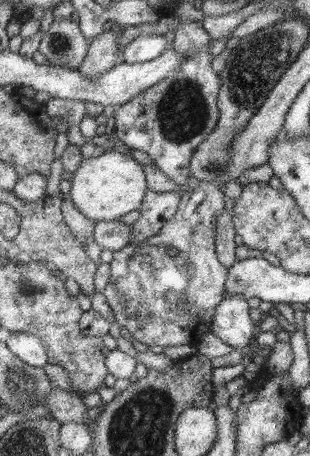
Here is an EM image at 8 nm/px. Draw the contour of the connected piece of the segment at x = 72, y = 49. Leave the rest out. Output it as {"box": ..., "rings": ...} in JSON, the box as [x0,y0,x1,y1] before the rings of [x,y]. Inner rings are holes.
{"box":[38,19,89,70],"rings":[[[60,19],[51,24],[38,50],[46,58],[46,66],[76,70],[87,57],[89,46],[78,23]]]}

